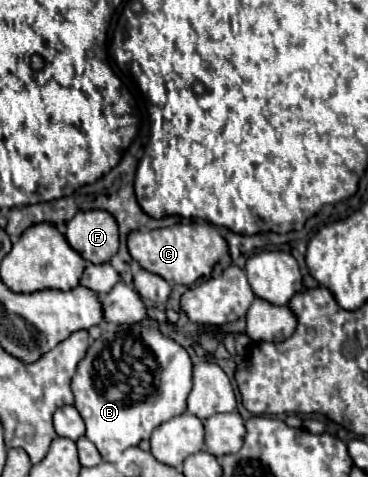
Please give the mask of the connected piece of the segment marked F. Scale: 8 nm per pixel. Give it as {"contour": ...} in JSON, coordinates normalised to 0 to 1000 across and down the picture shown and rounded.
{"contour":[[[288,440],[212,444],[179,478],[190,516],[250,553],[283,553],[321,528],[321,470]]]}

